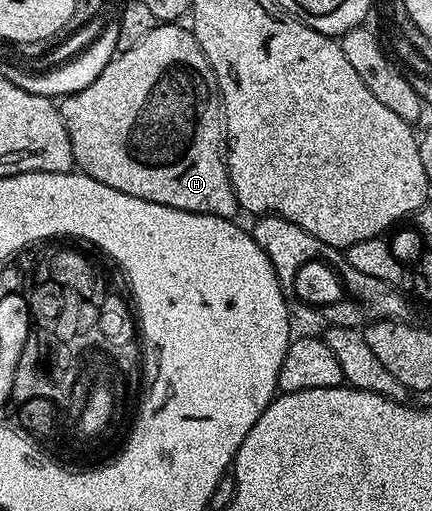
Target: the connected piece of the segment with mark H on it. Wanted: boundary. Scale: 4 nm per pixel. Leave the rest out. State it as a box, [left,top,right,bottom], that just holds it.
[59,21,242,220]

